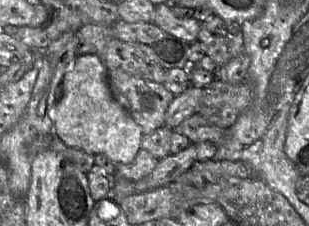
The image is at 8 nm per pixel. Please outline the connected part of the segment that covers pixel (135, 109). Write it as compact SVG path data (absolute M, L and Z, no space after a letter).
M109 69L107 80L113 97L140 126L143 136L164 125L165 113L175 97L162 83L138 78L120 69Z

